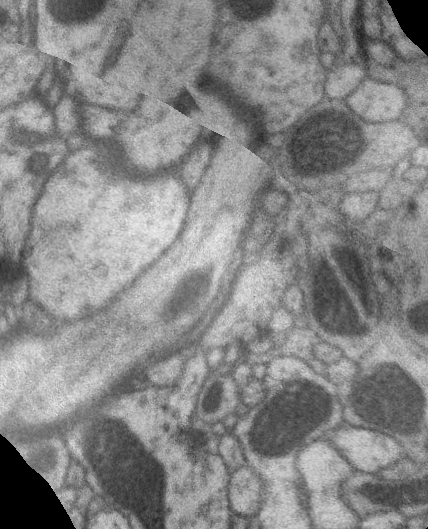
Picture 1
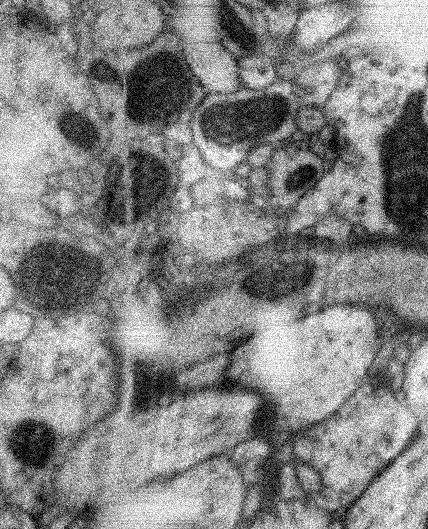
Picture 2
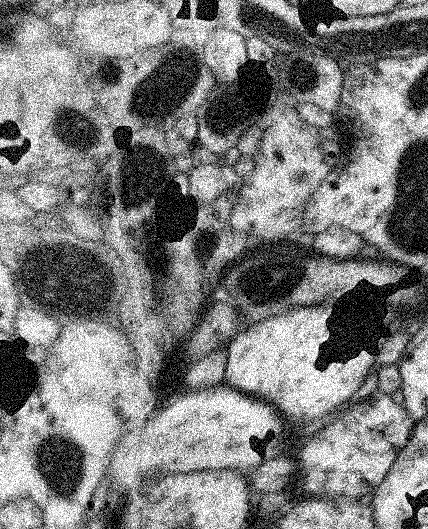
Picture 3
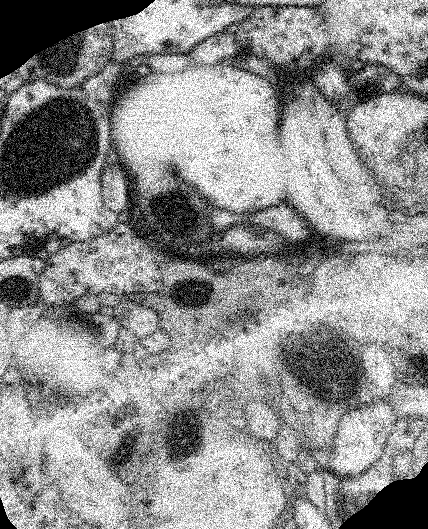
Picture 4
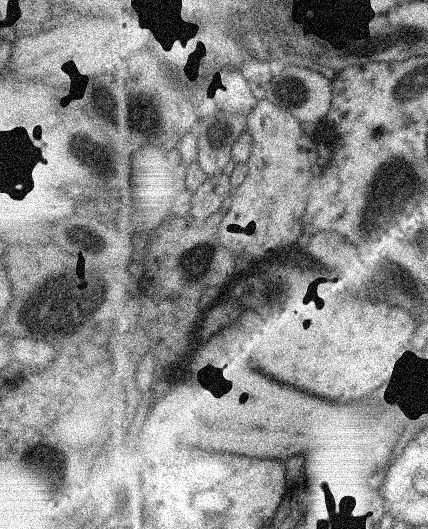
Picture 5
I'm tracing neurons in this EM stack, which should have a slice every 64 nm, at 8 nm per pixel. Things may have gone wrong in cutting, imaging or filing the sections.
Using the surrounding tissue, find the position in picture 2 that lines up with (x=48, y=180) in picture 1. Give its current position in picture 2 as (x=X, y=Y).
(x=310, y=422)

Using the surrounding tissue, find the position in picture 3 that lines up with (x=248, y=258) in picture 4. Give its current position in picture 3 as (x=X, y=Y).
(x=205, y=313)

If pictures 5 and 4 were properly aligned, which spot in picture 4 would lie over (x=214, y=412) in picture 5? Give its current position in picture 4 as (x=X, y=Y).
(x=336, y=196)

